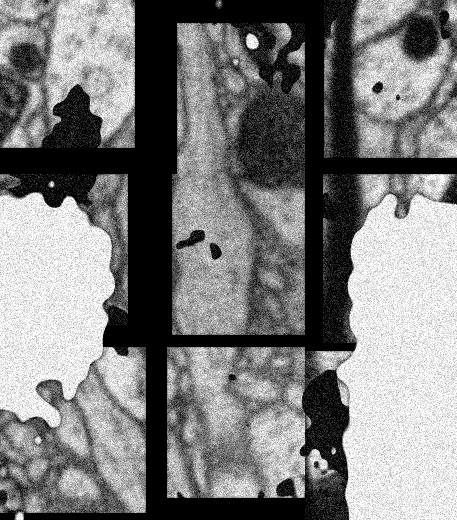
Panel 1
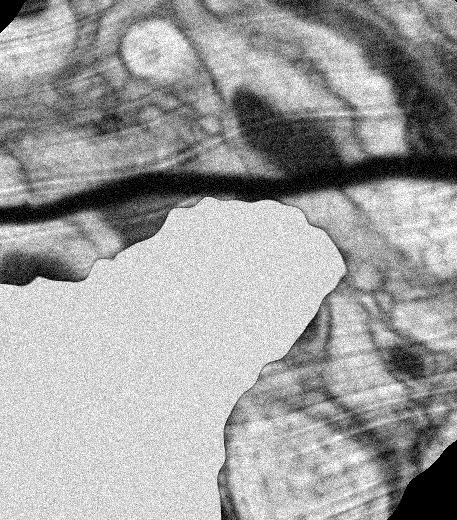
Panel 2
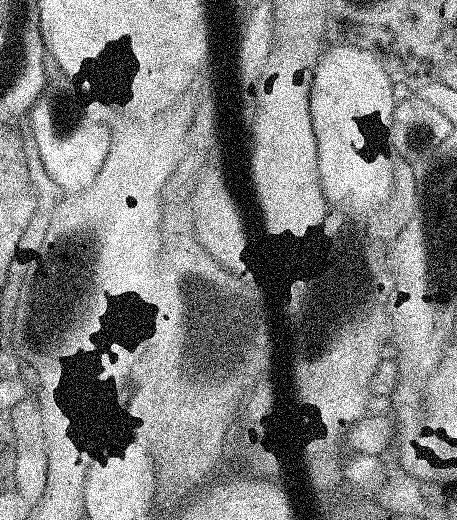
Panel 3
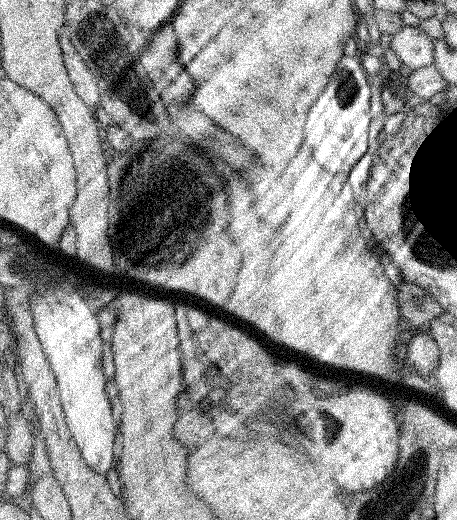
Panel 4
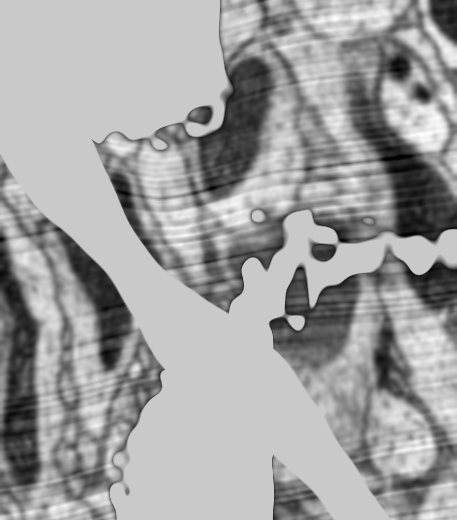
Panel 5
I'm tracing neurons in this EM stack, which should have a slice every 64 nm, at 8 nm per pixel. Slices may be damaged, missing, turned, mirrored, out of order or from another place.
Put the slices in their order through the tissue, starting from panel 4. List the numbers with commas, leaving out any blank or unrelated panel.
4, 1, 3, 2, 5

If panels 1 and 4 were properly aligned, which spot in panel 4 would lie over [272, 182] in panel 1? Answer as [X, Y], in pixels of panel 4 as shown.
[150, 259]

